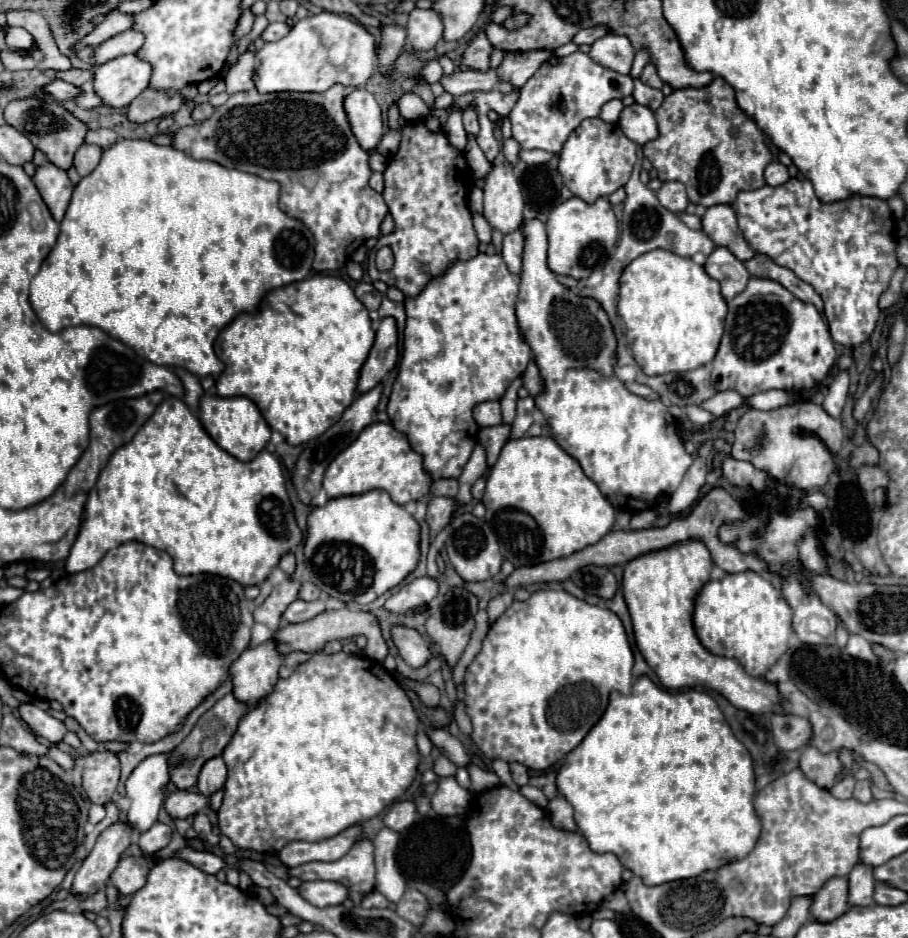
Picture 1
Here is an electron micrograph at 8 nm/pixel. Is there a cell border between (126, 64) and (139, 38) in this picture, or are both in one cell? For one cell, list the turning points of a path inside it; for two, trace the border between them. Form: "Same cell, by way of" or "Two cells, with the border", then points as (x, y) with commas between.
Two cells, with the border (95, 66), (107, 63), (107, 61), (111, 61), (111, 59), (115, 59), (115, 57), (120, 57), (121, 55), (128, 55), (131, 53), (137, 54)

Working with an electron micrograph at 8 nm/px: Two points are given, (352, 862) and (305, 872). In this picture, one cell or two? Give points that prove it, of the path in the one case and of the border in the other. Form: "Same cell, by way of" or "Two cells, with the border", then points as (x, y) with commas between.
Same cell, by way of (319, 868), (307, 868)

